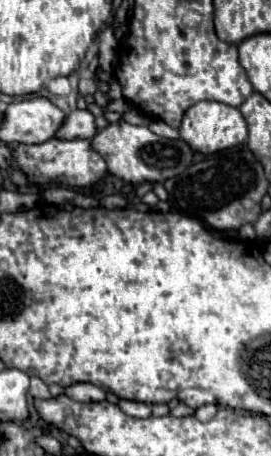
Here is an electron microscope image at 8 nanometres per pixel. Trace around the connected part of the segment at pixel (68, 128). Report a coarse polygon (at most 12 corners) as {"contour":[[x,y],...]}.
{"contour":[[75,109],[57,131],[59,139],[93,139],[95,117]]}

